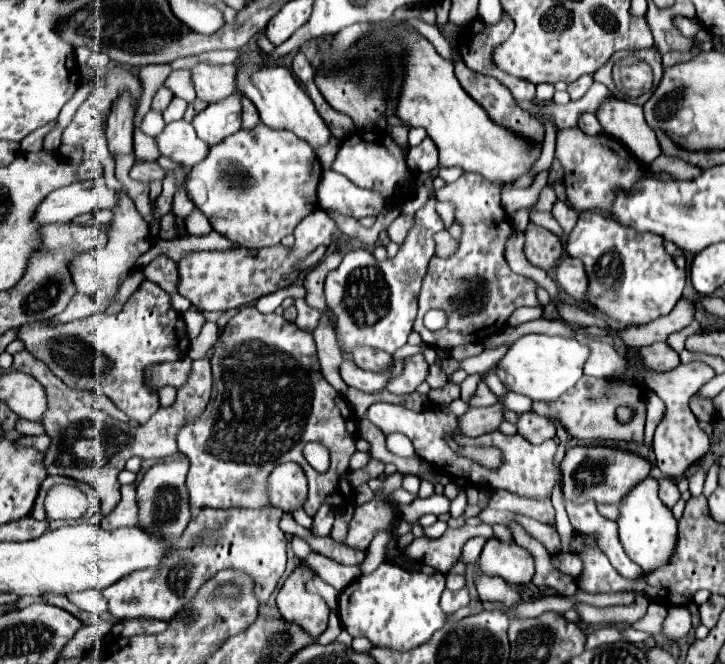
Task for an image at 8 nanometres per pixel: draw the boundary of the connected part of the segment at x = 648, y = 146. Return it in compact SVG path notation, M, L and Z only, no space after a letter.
M612 98L602 114L598 114L598 120L604 124L604 132L630 148L632 156L642 164L652 164L654 158L662 152L654 130L648 128L644 120L642 106Z

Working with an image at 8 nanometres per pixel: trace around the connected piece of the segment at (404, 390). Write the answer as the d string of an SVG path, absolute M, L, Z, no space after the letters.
M414 354L410 358L406 358L406 366L404 366L404 372L400 378L392 378L388 382L388 390L392 394L412 394L416 392L416 388L426 380L428 376L428 364L424 360L422 354Z

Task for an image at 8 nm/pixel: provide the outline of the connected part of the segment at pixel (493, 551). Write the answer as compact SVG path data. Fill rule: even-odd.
M488 540L480 554L480 568L490 576L502 576L508 584L528 584L534 576L534 558L516 544Z

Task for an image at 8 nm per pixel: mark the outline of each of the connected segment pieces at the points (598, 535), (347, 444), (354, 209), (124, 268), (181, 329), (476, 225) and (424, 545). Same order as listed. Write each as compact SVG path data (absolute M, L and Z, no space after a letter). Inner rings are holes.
M562 498L564 506L566 506L566 512L570 516L570 522L574 526L574 530L580 534L588 534L588 536L594 536L596 538L596 544L598 548L608 556L608 560L612 562L612 566L626 578L636 578L636 576L642 576L644 572L638 568L638 564L634 564L620 540L618 540L618 526L612 522L612 520L606 520L598 514L596 510L596 504L590 500L590 502L584 502L584 504L574 504L574 502L568 502L566 498Z
M244 306L230 322L230 332L216 342L216 354L212 358L212 398L206 410L182 426L176 442L180 452L184 452L190 460L188 472L188 496L190 508L214 508L214 510L230 510L230 508L262 508L268 506L268 490L266 480L270 472L282 462L298 462L308 476L308 500L306 514L314 516L318 506L328 502L332 506L344 506L352 502L352 488L348 482L348 460L356 452L356 418L348 408L346 400L338 396L338 392L320 376L310 370L310 358L316 354L316 342L310 332L300 330L294 322L284 320L278 314L262 314L254 306ZM310 440L324 444L330 450L332 464L328 472L316 472L306 458L302 456L302 446ZM244 478L254 478L254 490L242 494L236 490L236 484Z
M324 170L318 184L318 200L320 208L326 212L364 218L378 216L388 206L390 198L374 190L362 190L338 172Z
M120 192L118 196L120 202L118 202L118 208L114 208L114 220L110 222L110 240L104 248L98 248L102 252L94 252L88 250L88 252L82 252L78 254L72 262L70 262L70 276L72 276L72 282L76 286L78 292L82 294L94 294L98 290L102 290L102 294L110 296L114 294L119 285L119 280L122 275L127 272L132 266L134 266L137 259L144 253L146 253L152 245L152 236L150 235L150 228L148 224L142 220L142 216L138 214L134 202L128 198L128 194Z
M144 280L118 316L96 312L62 326L28 324L20 328L18 338L24 340L26 350L38 360L44 360L66 386L102 392L128 418L146 424L158 410L158 392L146 382L146 368L152 364L174 362L182 358L190 346L186 324L182 326L182 316L172 310L168 298L170 296L158 288L158 284Z
M462 174L456 182L446 184L436 192L436 200L452 202L456 206L456 224L462 226L462 236L458 250L448 258L434 256L430 260L428 272L422 280L422 290L418 298L418 318L414 330L422 336L422 342L440 348L454 350L470 342L482 342L492 330L496 330L498 320L502 326L510 314L520 306L540 306L536 298L534 282L514 274L504 258L504 244L512 232L512 224L500 204L500 188L490 184L478 174ZM428 310L442 310L448 316L444 328L432 332L424 326L422 318Z
M478 524L478 526L468 526L462 528L448 528L440 538L418 538L406 548L406 556L432 566L434 570L448 574L450 568L460 560L462 548L468 538L482 536L486 539L492 538L492 526L488 524Z

